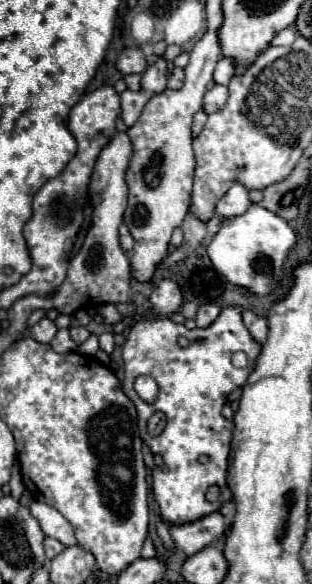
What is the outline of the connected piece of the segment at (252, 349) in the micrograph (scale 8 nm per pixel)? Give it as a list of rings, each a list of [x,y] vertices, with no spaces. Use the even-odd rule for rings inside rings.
[[[223,308],[219,318],[203,330],[187,330],[183,324],[175,324],[169,318],[141,320],[131,328],[127,342],[123,344],[123,392],[135,402],[143,442],[151,448],[153,454],[159,454],[167,466],[167,470],[153,468],[151,474],[153,494],[163,520],[171,524],[191,522],[205,514],[217,512],[221,500],[231,500],[231,490],[225,484],[225,474],[233,422],[225,420],[221,416],[221,410],[227,402],[227,396],[247,382],[259,350],[261,346],[247,334],[239,308]],[[179,336],[185,336],[191,344],[179,346]],[[239,350],[243,350],[249,358],[249,364],[245,368],[235,368],[231,364],[231,356]],[[141,374],[149,374],[159,384],[159,394],[153,404],[141,400],[133,390],[133,382]],[[157,410],[167,416],[167,426],[159,436],[153,438],[147,434],[147,420]],[[201,454],[209,456],[207,464],[197,462]],[[211,486],[221,488],[221,494],[215,502],[209,502],[205,498]]]

